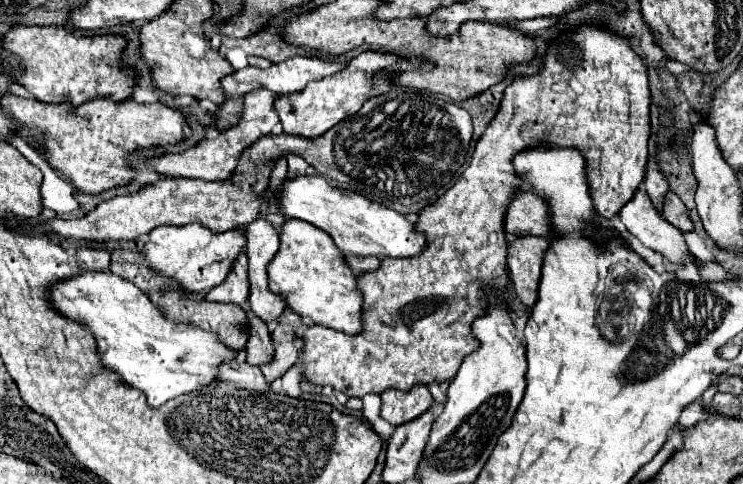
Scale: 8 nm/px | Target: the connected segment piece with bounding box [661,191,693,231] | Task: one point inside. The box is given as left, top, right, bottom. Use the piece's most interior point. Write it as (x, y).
(674, 211)

